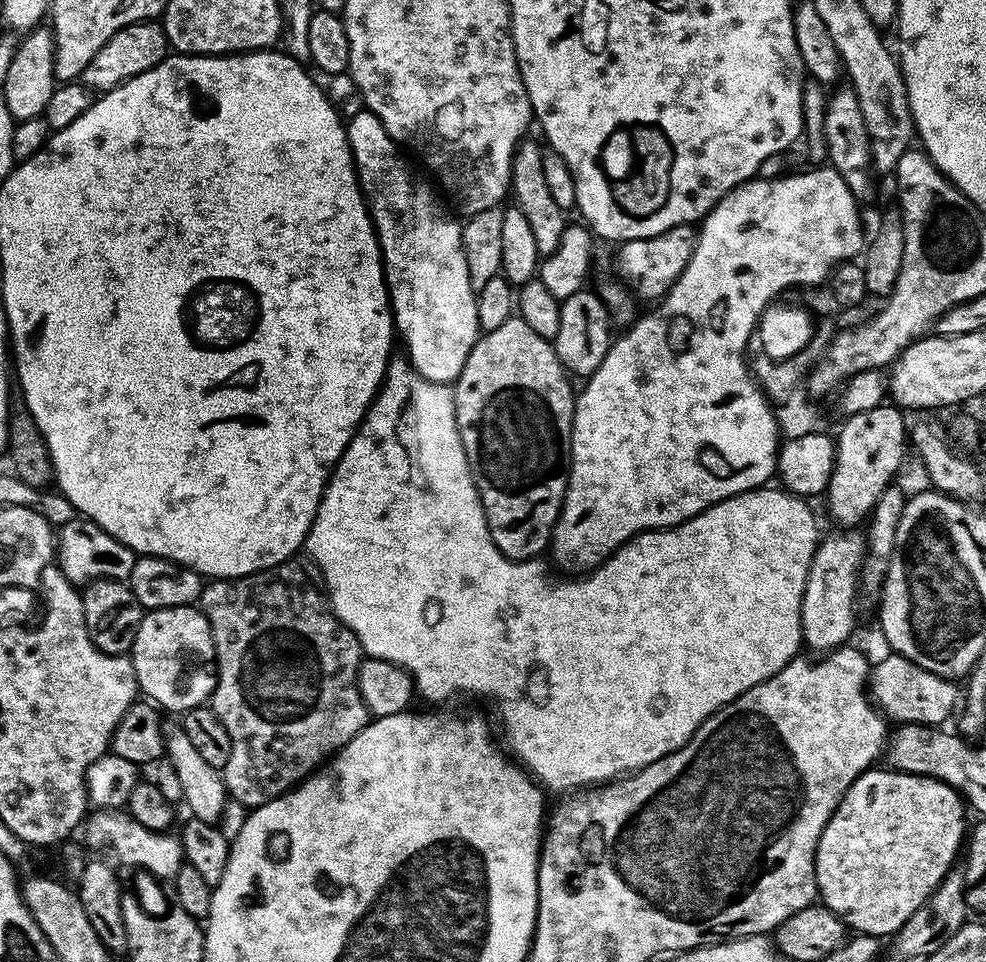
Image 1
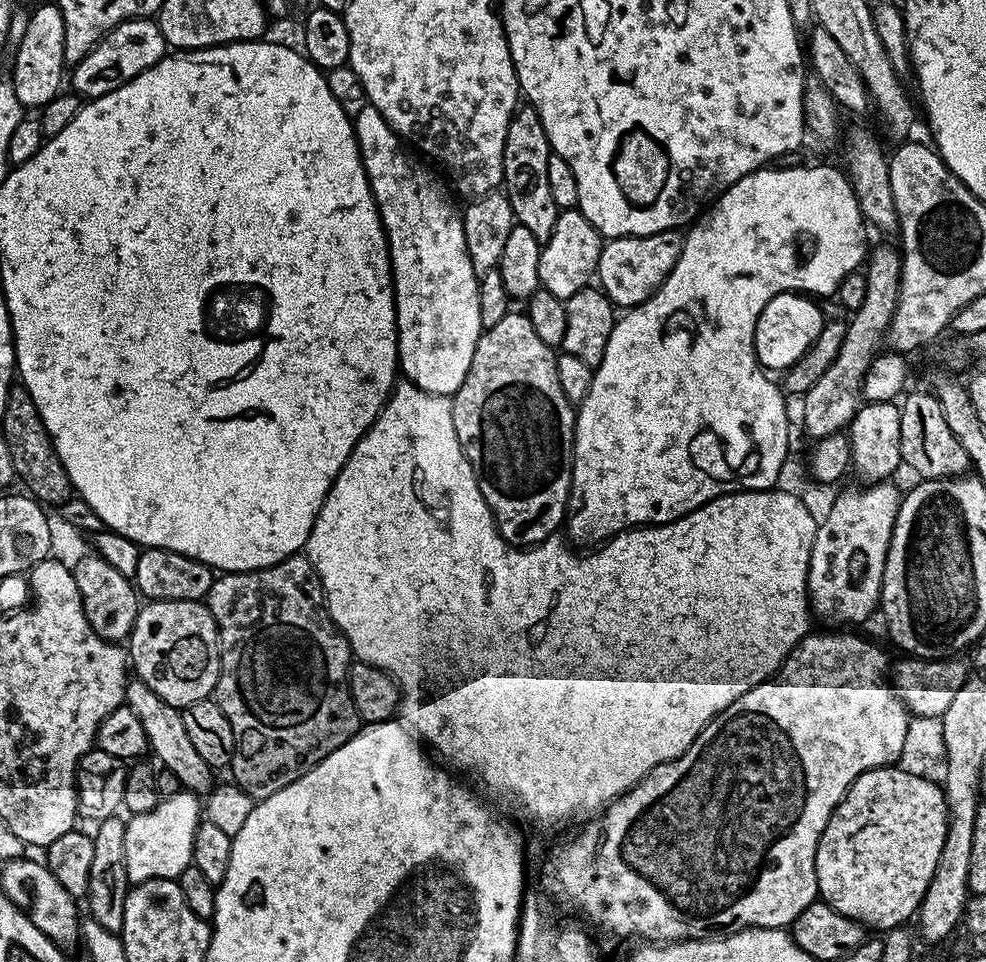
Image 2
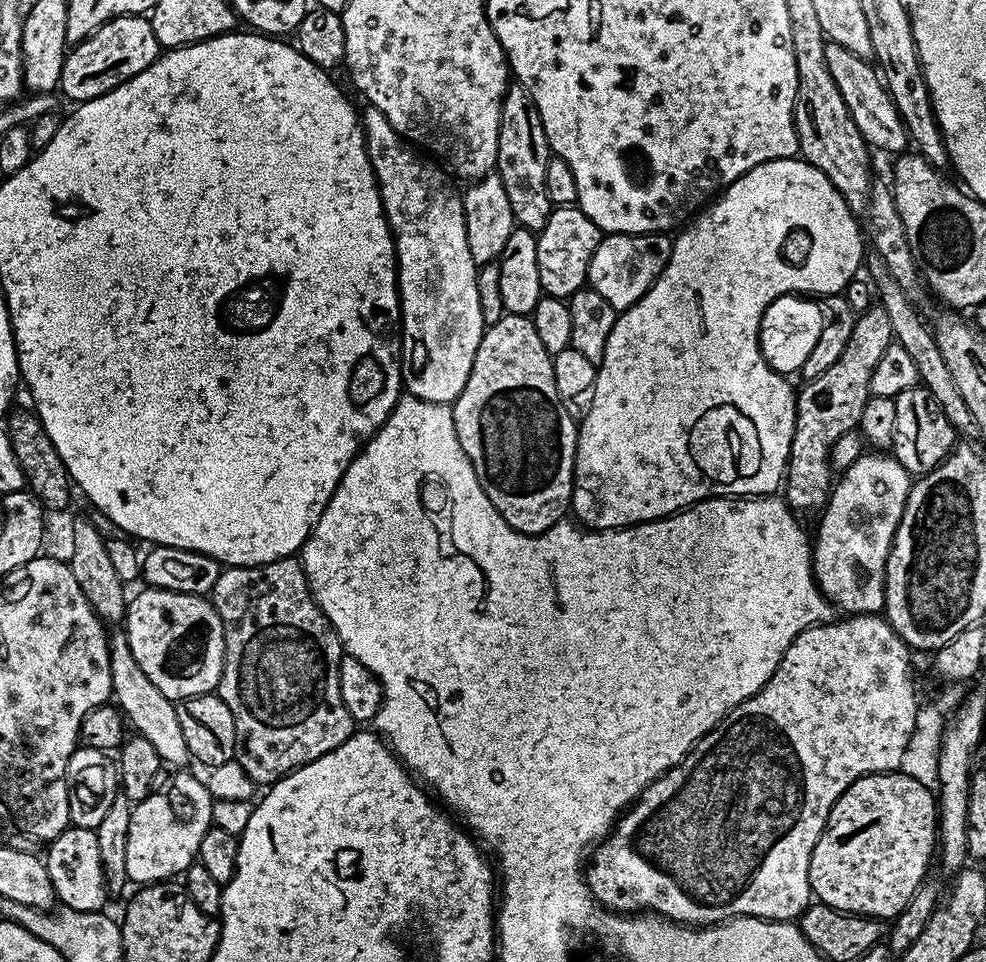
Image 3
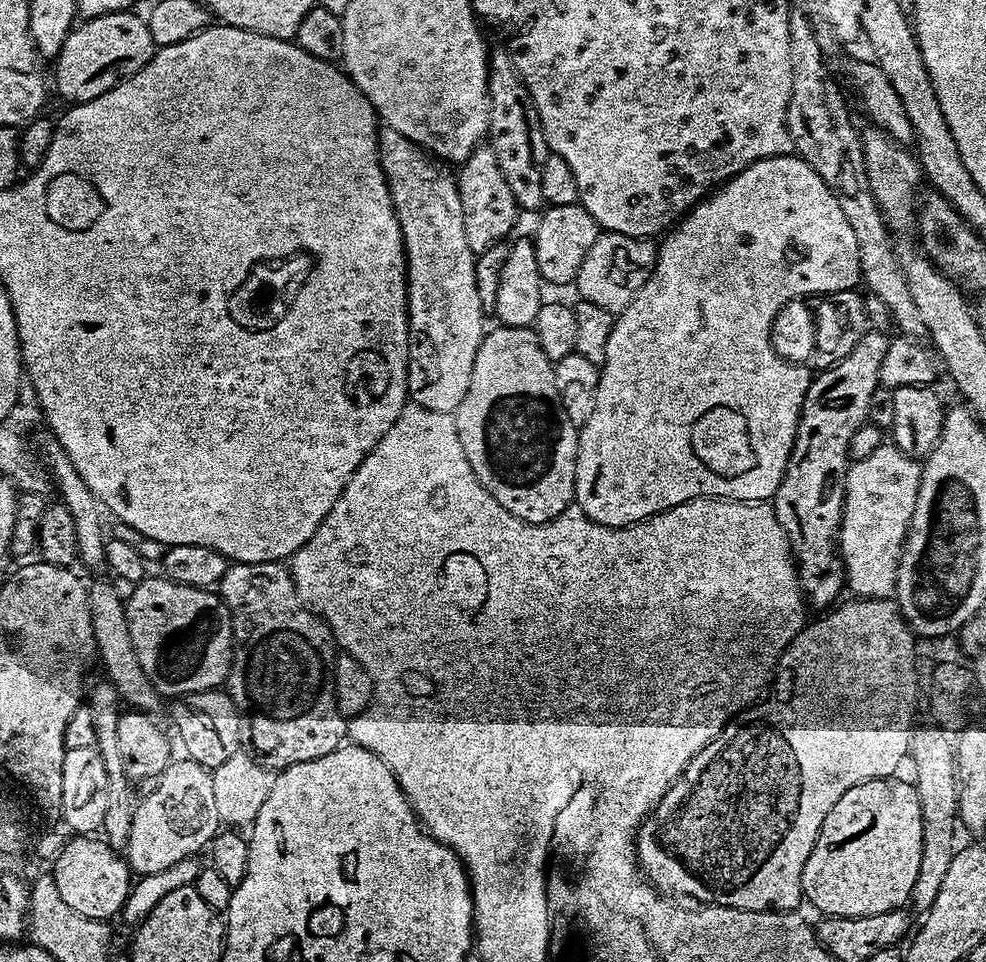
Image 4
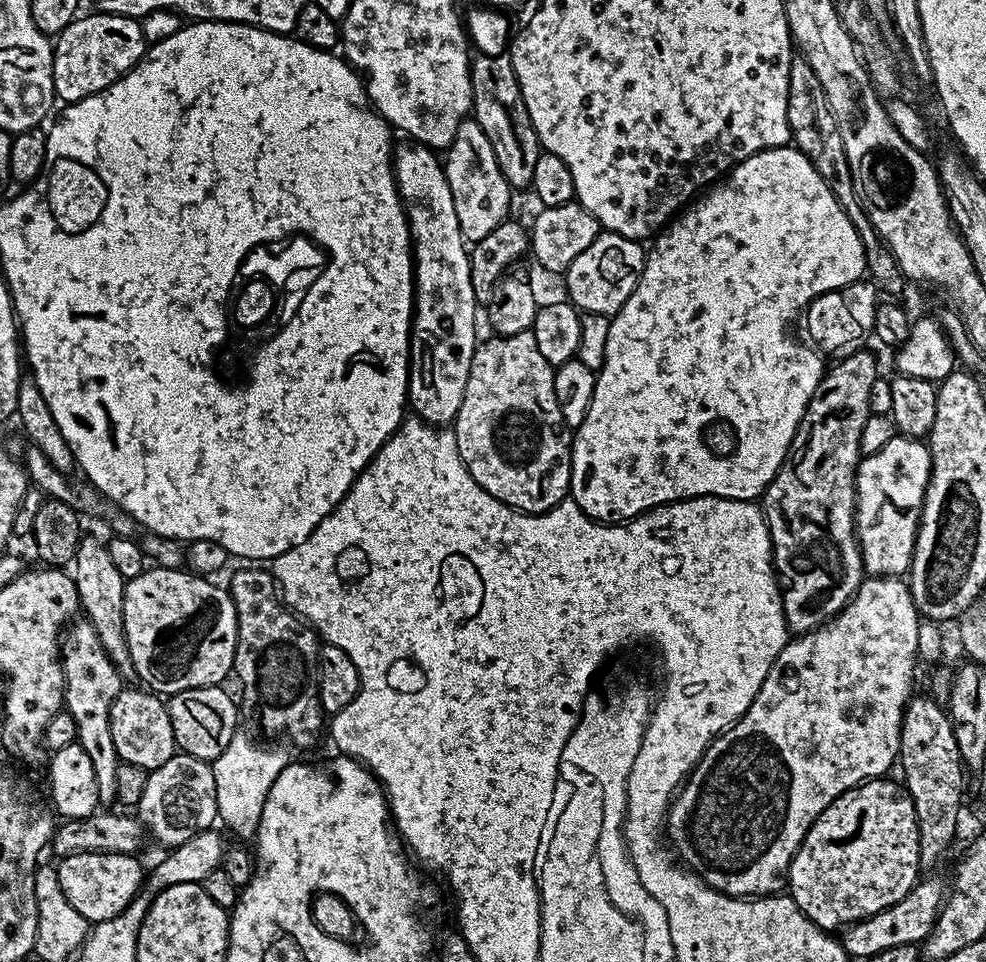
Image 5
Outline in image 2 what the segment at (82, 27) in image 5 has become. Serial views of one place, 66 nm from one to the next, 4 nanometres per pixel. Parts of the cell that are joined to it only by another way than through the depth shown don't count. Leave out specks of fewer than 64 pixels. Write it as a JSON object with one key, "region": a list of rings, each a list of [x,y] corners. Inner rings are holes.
{"region":[[[141,18],[139,20],[127,20],[122,22],[114,30],[107,32],[97,44],[84,55],[80,61],[71,69],[70,88],[75,95],[81,98],[95,98],[105,96],[114,90],[118,90],[126,82],[130,82],[138,74],[150,70],[166,54],[166,43],[163,38],[162,30],[157,21],[152,18]]]}

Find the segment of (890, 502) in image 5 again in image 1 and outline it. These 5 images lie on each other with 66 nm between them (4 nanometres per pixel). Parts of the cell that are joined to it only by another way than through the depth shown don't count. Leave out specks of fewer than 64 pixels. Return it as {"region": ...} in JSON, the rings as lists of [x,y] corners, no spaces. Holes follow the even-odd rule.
{"region":[[[840,530],[840,533],[837,536],[828,536],[819,541],[816,545],[816,553],[812,556],[812,561],[810,562],[810,570],[808,571],[808,586],[804,590],[804,601],[802,602],[802,610],[800,611],[800,625],[802,626],[802,630],[804,631],[804,635],[802,637],[803,643],[805,645],[808,644],[813,648],[813,653],[816,654],[827,654],[832,651],[834,648],[843,648],[845,645],[849,643],[848,640],[852,636],[852,631],[856,628],[856,592],[858,596],[858,585],[860,582],[860,569],[864,567],[864,558],[866,555],[866,540],[863,535],[860,536],[856,533],[856,530]]]}

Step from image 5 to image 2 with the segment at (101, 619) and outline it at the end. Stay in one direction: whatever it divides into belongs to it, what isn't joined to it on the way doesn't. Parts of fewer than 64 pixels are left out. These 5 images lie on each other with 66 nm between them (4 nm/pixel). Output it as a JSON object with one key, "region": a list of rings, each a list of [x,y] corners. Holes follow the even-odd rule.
{"region":[[[138,678],[128,681],[128,689],[124,695],[126,706],[138,714],[142,726],[146,730],[148,746],[151,755],[156,755],[164,763],[164,768],[177,780],[181,789],[197,794],[208,794],[214,787],[214,769],[202,759],[202,754],[190,742],[190,737],[186,735],[186,722],[182,722],[181,709],[175,708],[173,704],[167,704],[146,682]]]}

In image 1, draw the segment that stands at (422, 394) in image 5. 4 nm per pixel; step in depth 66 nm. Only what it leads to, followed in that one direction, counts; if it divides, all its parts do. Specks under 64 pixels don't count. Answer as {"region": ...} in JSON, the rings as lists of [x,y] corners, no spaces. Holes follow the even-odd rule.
{"region":[[[367,110],[359,111],[346,120],[348,145],[352,151],[352,161],[356,163],[360,191],[364,193],[364,202],[372,216],[372,224],[376,227],[376,237],[380,240],[380,256],[384,259],[384,282],[388,285],[395,331],[404,335],[404,344],[408,347],[406,356],[416,372],[425,376],[432,384],[451,385],[460,377],[470,350],[481,335],[476,292],[466,270],[466,258],[460,237],[461,221],[456,221],[448,213],[447,203],[440,204],[441,193],[434,187],[433,181],[423,180],[414,169],[408,168],[401,145],[389,138],[386,126],[382,126],[378,117]]]}

